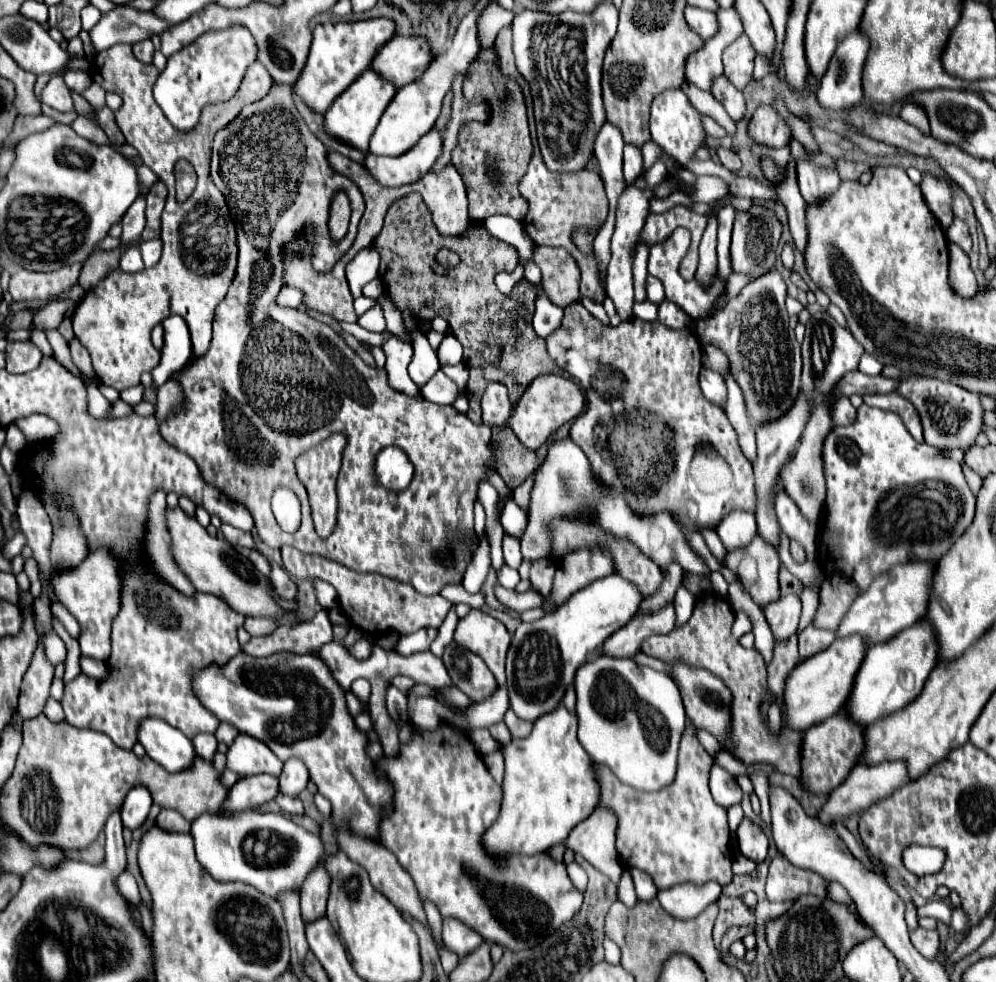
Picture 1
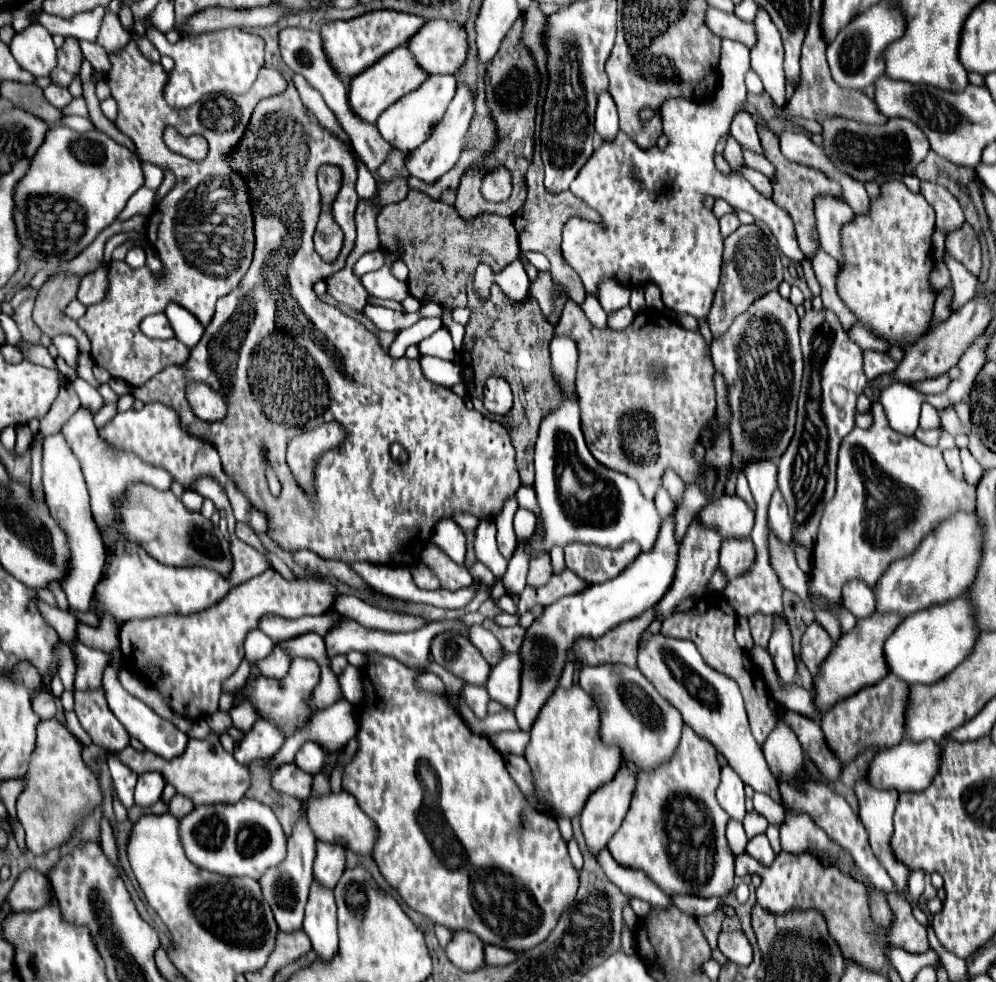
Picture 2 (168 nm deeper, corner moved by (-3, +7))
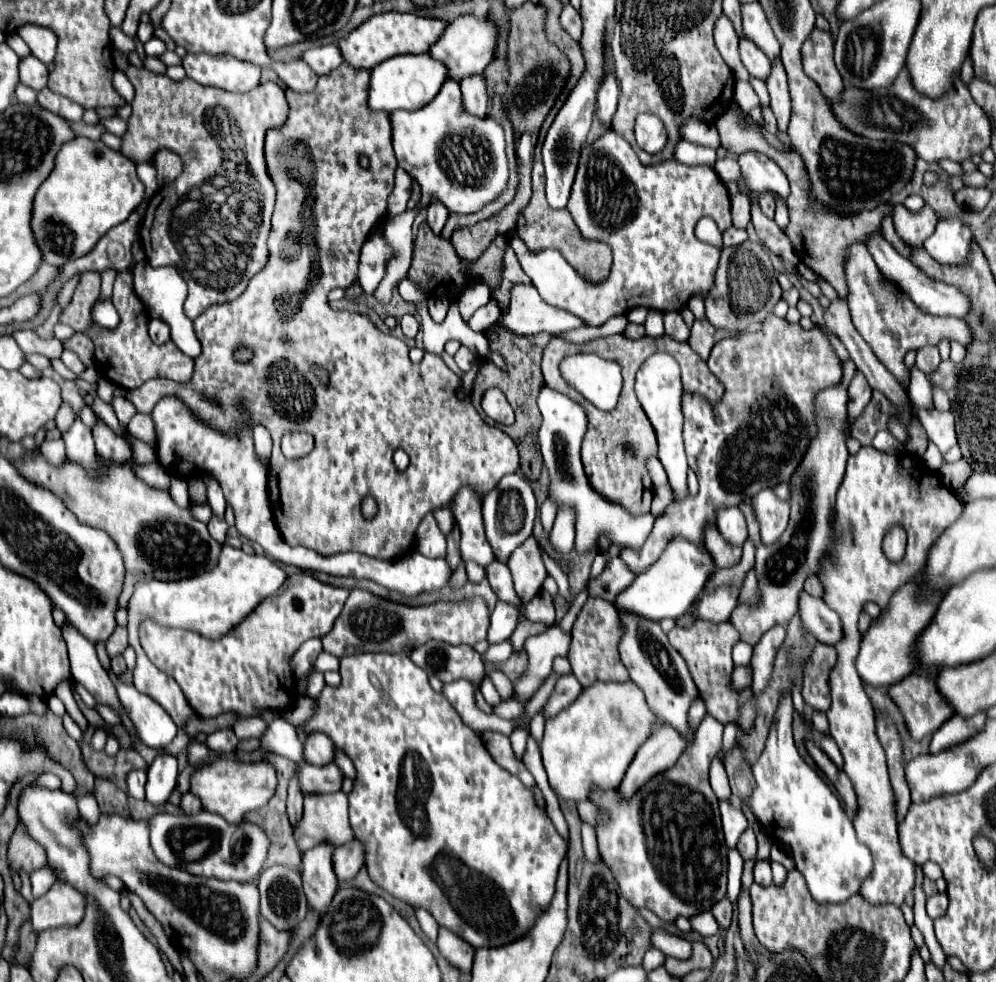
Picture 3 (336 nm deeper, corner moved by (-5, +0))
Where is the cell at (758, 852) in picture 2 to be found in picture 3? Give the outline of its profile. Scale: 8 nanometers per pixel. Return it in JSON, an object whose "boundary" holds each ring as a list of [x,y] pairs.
{"boundary":[[[758,861],[754,867],[754,883],[762,885],[762,887],[770,887],[772,885],[772,871],[770,871],[770,863],[768,861]]]}

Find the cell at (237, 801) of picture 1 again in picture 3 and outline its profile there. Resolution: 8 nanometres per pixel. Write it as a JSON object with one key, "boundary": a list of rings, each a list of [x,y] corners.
{"boundary":[[[334,761],[324,767],[302,763],[300,769],[302,769],[300,773],[302,793],[336,793],[342,787],[344,775]]]}

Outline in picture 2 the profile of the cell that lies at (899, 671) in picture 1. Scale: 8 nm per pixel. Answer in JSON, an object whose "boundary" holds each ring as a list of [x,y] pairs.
{"boundary":[[[958,596],[946,604],[930,606],[914,616],[904,618],[884,644],[888,672],[906,680],[906,684],[936,684],[950,674],[974,648],[978,628],[972,620],[972,606],[966,596]]]}

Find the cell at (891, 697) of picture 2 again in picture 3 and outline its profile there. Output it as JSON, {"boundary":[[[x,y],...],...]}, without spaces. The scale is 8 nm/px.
{"boundary":[[[914,673],[890,687],[890,697],[900,707],[914,739],[932,735],[954,715],[952,707],[936,691],[936,679],[938,675]]]}

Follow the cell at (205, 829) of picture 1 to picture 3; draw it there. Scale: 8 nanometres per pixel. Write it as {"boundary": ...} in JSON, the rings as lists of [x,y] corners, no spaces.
{"boundary":[[[202,811],[198,815],[156,813],[148,819],[148,829],[152,849],[160,863],[192,871],[192,875],[254,883],[268,855],[268,837],[258,825],[252,825],[248,821],[232,825],[220,815],[208,811]]]}

